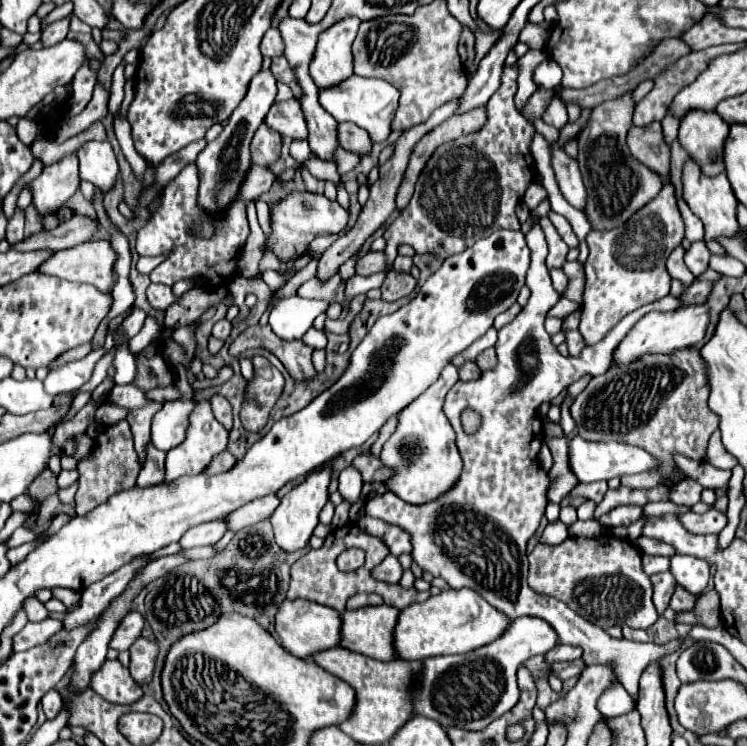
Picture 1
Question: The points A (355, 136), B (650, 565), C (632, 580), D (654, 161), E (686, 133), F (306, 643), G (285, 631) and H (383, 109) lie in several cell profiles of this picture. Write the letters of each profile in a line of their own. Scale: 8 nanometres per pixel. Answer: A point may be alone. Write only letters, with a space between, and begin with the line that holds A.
A
B
C
D
E
F G
H

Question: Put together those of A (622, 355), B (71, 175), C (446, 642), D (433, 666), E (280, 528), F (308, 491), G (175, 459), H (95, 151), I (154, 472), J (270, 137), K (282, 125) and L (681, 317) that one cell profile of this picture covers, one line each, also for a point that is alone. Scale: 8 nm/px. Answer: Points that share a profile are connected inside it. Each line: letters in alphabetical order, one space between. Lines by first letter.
A L
B
C
D
E F
G
H
I
J
K

